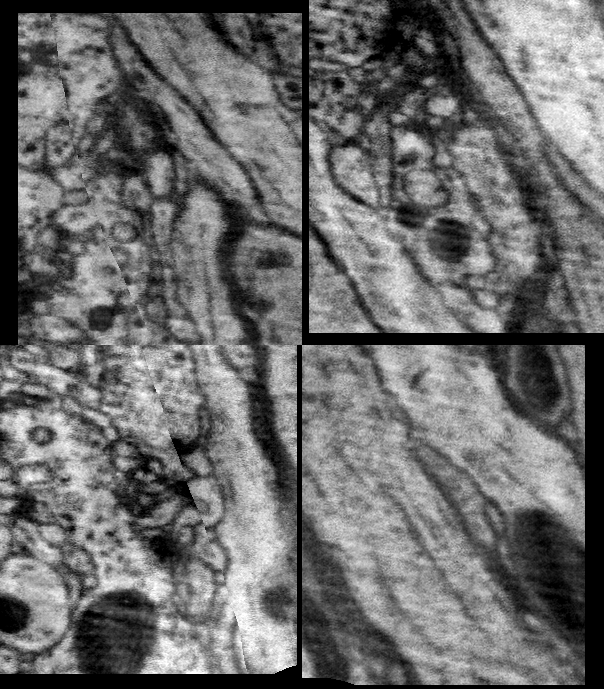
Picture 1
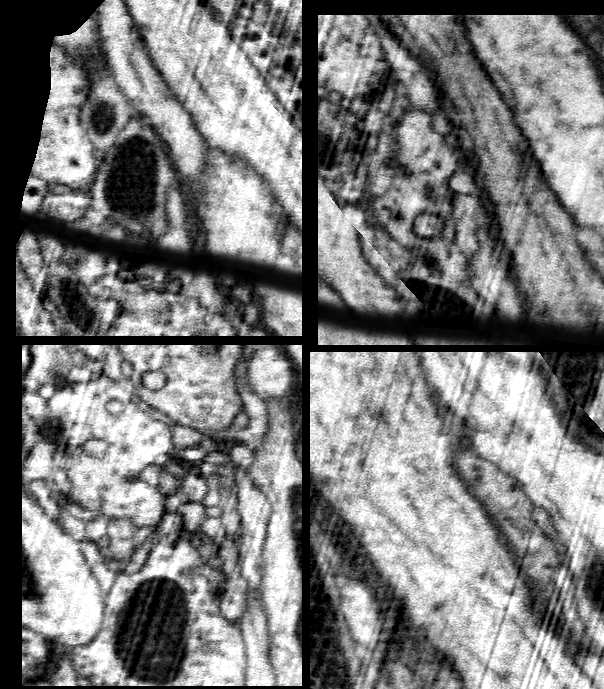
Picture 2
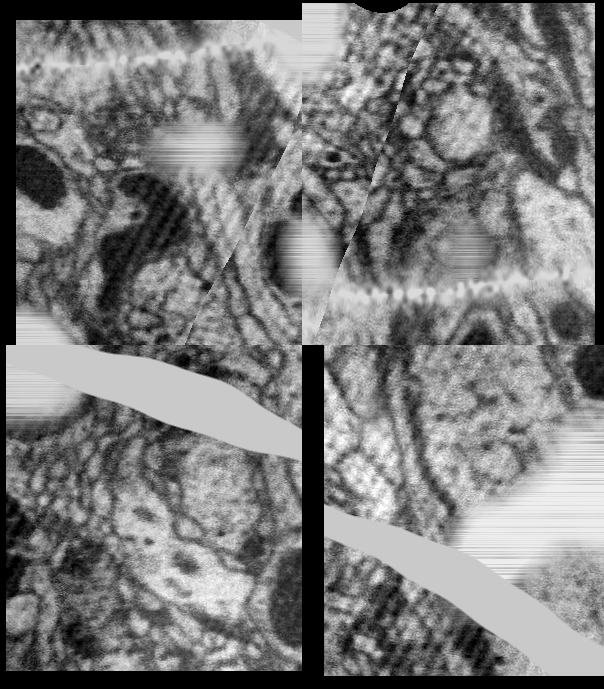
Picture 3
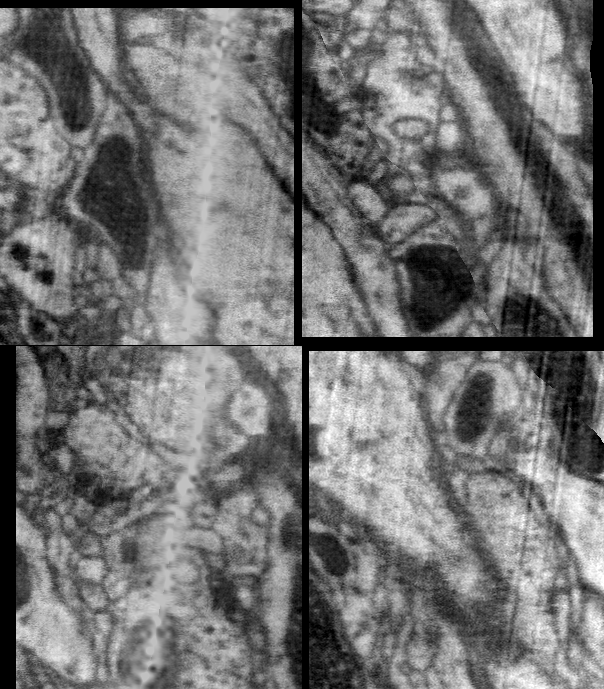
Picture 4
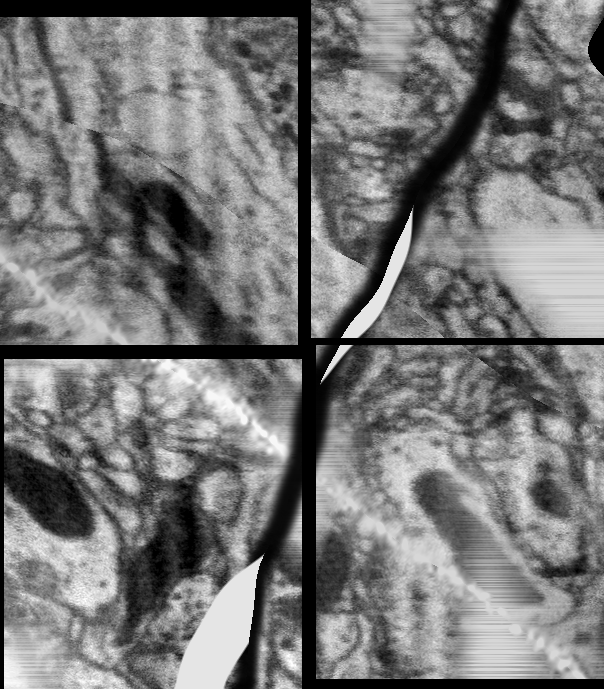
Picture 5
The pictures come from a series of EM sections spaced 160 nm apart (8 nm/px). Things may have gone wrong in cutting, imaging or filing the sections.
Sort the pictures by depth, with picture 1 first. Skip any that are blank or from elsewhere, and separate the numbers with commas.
1, 2, 4, 3, 5

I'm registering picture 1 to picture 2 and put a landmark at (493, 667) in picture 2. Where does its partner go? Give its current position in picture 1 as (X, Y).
(446, 635)

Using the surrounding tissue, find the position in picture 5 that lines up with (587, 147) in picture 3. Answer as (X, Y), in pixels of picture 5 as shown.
(569, 167)

